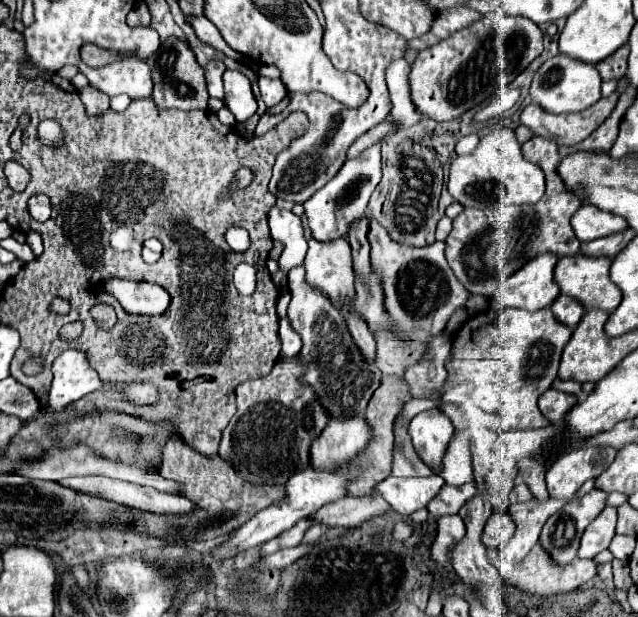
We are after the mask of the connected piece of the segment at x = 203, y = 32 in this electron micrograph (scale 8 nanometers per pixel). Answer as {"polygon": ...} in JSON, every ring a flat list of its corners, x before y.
{"polygon":[[186,17,193,27,197,37,204,43,218,49,230,58,240,60,242,55,237,53,222,38,218,29,205,17]]}

